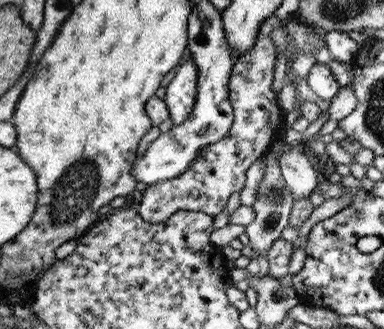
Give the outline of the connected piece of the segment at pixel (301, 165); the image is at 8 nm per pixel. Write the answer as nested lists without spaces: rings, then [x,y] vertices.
[[[287,146],[280,156],[280,175],[294,199],[309,199],[322,179],[319,172],[307,163],[304,147]]]

